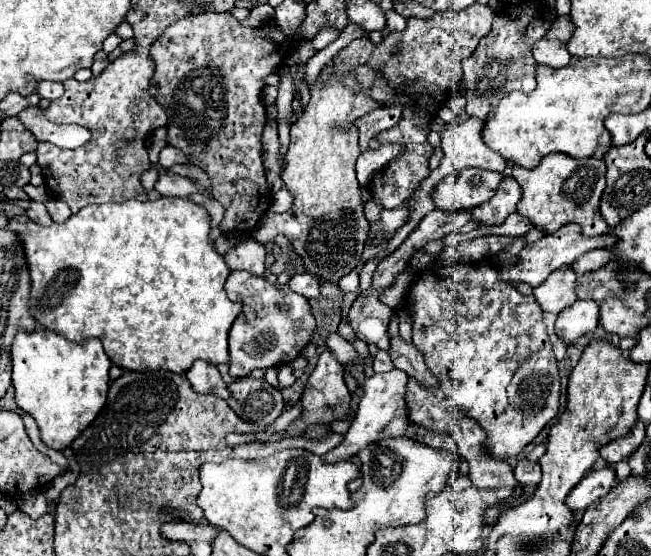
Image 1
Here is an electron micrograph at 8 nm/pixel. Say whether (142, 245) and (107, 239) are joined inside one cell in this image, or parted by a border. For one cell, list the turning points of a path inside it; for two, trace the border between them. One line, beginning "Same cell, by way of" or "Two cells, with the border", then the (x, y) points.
Same cell, by way of (129, 249)

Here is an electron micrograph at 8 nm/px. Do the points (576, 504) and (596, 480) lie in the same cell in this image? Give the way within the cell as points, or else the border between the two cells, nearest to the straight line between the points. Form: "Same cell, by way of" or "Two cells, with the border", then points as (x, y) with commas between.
Same cell, by way of (578, 500)

